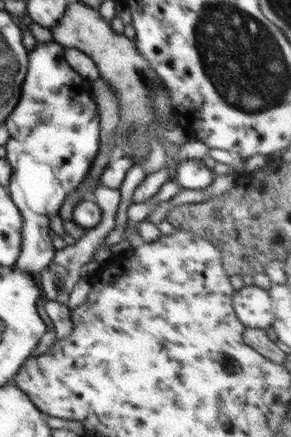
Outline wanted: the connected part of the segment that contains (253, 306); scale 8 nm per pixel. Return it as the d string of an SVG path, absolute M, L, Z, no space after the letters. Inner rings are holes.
M254 285L243 287L234 293L232 303L239 321L245 327L271 328L271 299L265 289Z

